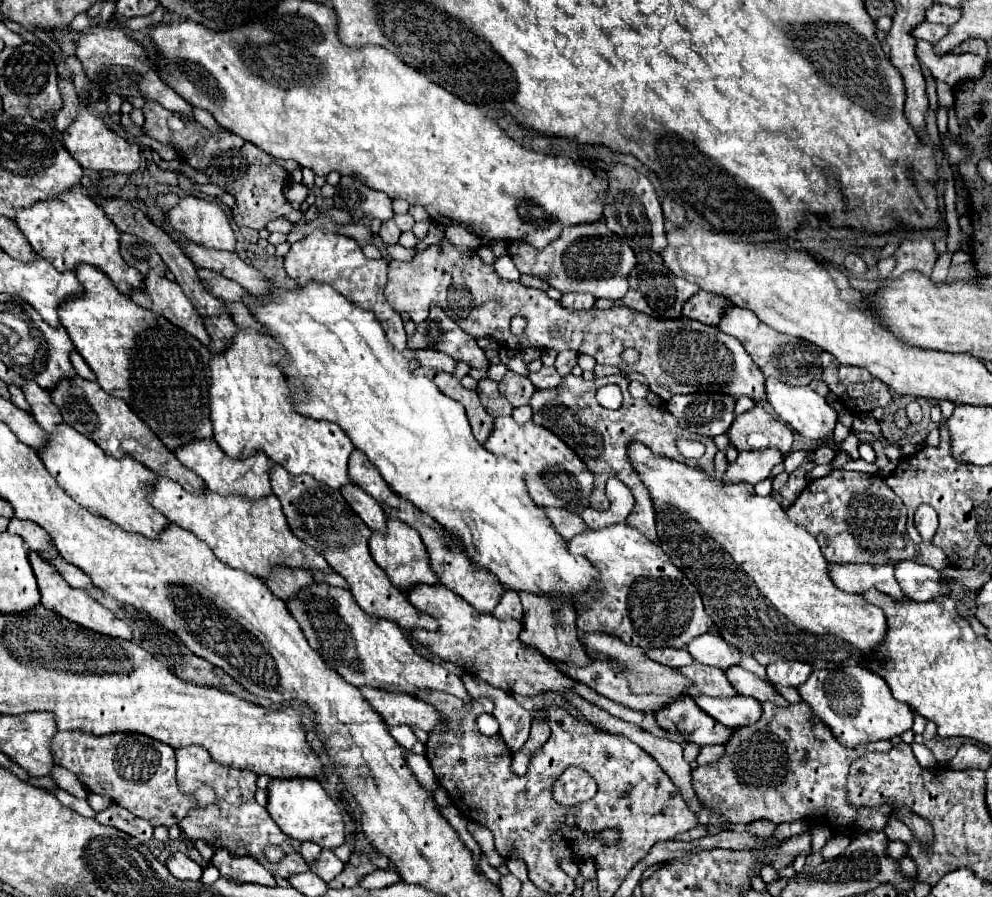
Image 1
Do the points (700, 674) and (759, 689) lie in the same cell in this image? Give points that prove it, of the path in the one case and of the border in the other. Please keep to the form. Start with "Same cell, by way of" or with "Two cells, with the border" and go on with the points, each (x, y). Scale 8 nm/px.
Two cells, with the border (725, 671), (725, 676), (727, 677), (727, 680), (733, 685), (733, 688), (737, 691), (737, 695)

